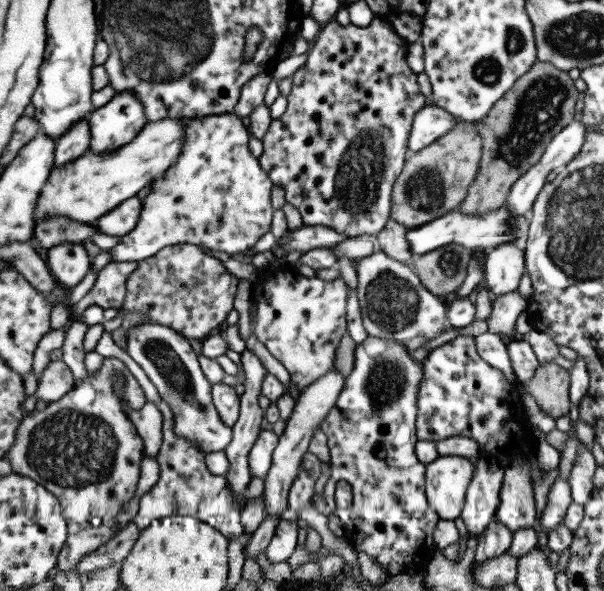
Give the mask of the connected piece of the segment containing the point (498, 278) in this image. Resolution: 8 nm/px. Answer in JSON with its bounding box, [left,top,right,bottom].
[484,243,525,298]

